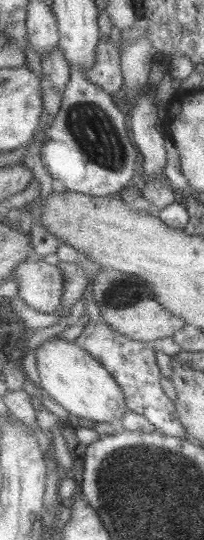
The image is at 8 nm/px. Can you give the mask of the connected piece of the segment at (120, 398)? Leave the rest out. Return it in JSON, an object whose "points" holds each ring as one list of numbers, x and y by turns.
{"points":[[52,337,35,349,40,386,70,415,90,419,94,422,116,423,127,413,127,397,123,387,108,368,104,367,76,341,68,342]]}

